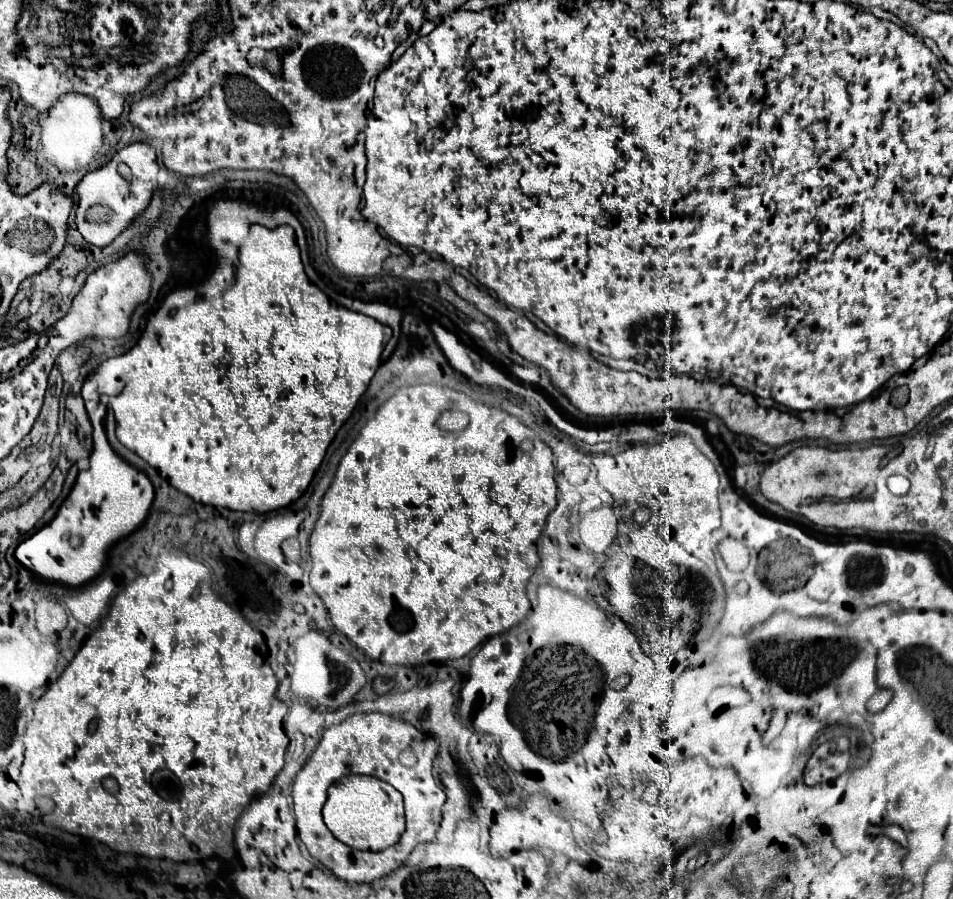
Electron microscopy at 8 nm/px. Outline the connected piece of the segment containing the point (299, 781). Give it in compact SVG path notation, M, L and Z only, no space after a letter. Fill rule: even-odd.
M358 713L348 717L338 725L330 725L316 751L306 759L302 769L298 771L292 787L292 801L294 801L294 819L298 827L298 835L306 845L308 853L320 861L326 869L330 869L338 879L352 881L352 883L374 883L394 869L406 863L408 855L414 851L416 845L436 841L436 829L442 819L442 805L446 801L444 791L436 785L432 777L432 759L436 753L436 741L422 735L416 727L402 719L394 719L382 713ZM402 749L412 749L418 757L416 765L404 767L398 759ZM348 773L362 773L374 775L382 781L388 781L394 789L398 789L404 797L406 807L406 831L394 847L386 851L356 851L346 849L342 841L338 841L330 829L322 821L322 805L326 801L328 787Z

